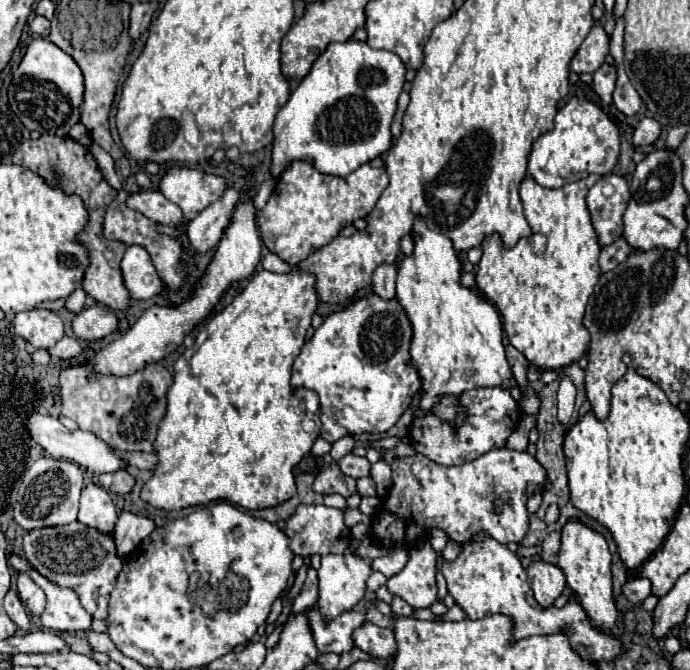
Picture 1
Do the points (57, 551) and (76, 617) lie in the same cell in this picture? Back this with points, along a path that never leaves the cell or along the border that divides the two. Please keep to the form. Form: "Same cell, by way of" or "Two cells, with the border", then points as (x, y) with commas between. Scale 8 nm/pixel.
Two cells, with the border (33, 565), (41, 575), (47, 576), (47, 579), (57, 582), (61, 587), (70, 587), (73, 591), (76, 591), (82, 606), (92, 615), (92, 620)

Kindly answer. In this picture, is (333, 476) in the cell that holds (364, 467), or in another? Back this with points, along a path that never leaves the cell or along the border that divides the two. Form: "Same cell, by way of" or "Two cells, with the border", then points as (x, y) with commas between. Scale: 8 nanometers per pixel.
Two cells, with the border (339, 462), (341, 471), (343, 471), (345, 475), (349, 475), (349, 477), (353, 477), (353, 479), (356, 480)

